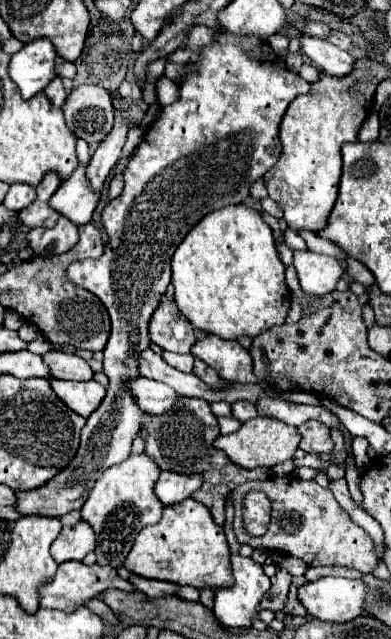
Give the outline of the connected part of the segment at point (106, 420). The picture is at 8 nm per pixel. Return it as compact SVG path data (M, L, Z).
M220 28L214 34L214 42L200 48L200 60L196 62L194 70L188 72L178 84L178 100L160 110L156 120L144 132L142 142L134 150L124 170L122 194L114 198L102 212L102 224L108 232L108 244L104 248L104 254L96 260L72 262L66 268L66 278L72 284L96 294L110 314L112 332L104 348L104 374L110 378L110 386L102 404L90 414L86 426L82 428L80 448L70 466L56 474L54 480L50 480L46 486L38 490L18 492L16 508L24 516L38 514L60 518L80 508L86 502L90 490L94 488L94 482L102 476L102 470L130 456L132 440L142 430L142 418L146 416L146 412L134 400L128 384L140 378L140 352L148 350L152 344L148 324L170 284L170 260L174 250L188 234L188 230L196 222L200 222L200 218L222 206L240 204L248 196L250 184L262 178L266 170L270 170L270 166L278 162L282 152L282 146L278 146L280 120L288 104L296 96L310 90L310 82L306 82L300 74L292 72L280 60L258 60L256 56L252 56L252 52L260 44L264 44L264 40L260 40L258 36L238 36Z

